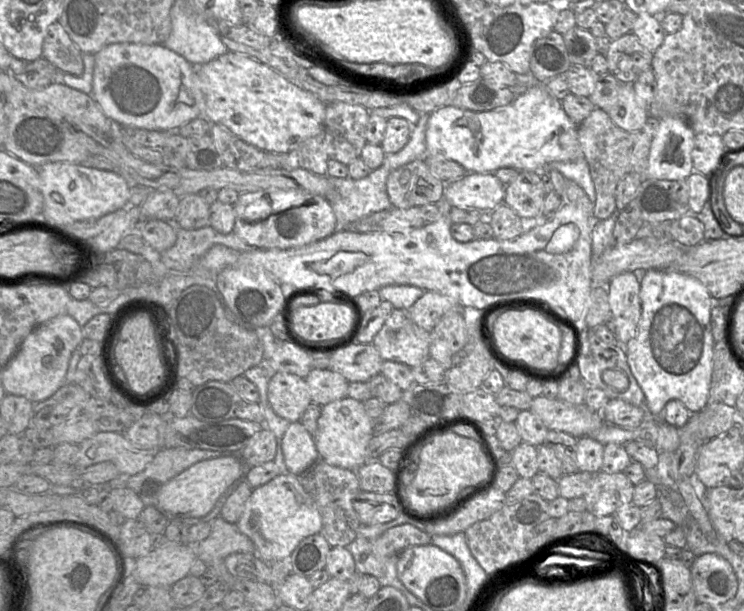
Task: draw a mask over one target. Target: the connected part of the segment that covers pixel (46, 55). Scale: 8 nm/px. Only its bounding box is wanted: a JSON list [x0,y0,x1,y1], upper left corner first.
[42,22,84,76]

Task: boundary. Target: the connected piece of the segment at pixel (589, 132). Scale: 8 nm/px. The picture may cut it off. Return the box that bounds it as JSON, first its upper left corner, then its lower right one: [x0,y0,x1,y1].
[578,108,653,220]

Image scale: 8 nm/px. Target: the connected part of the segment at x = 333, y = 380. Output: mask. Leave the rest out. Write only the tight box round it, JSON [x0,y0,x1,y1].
[305,368,349,406]

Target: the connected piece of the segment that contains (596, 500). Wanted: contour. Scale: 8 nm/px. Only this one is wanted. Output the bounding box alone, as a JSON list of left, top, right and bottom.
[583,471,634,517]

